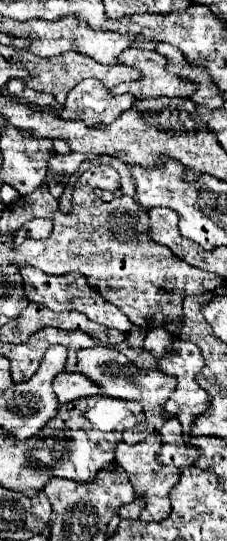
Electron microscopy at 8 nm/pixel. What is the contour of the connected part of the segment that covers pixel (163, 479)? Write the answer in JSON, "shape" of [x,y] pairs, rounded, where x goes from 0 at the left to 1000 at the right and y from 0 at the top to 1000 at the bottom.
{"shape":[[[665,804],[639,815],[581,824],[533,817],[511,826],[511,854],[555,869],[599,917],[634,917],[634,924],[643,924],[643,935],[617,946],[617,961],[626,965],[705,965],[705,961],[722,961],[722,957],[749,954],[749,921],[740,921],[740,909],[784,891],[793,869],[767,865],[767,861],[722,861],[722,858],[696,854],[687,843],[696,843],[718,819],[705,804]]]}

